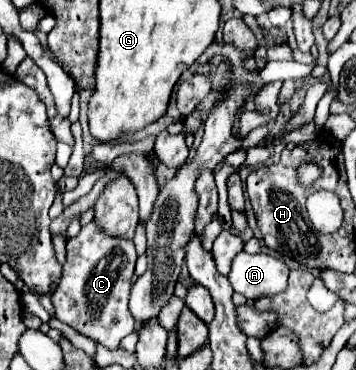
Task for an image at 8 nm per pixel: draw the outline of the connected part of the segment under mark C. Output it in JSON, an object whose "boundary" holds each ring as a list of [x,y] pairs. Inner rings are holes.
{"boundary":[[[92,221],[80,229],[76,237],[66,241],[66,263],[58,289],[52,293],[56,319],[68,323],[78,333],[96,343],[116,349],[120,341],[136,329],[136,321],[128,311],[130,279],[134,275],[136,249],[128,239],[112,237]]]}

